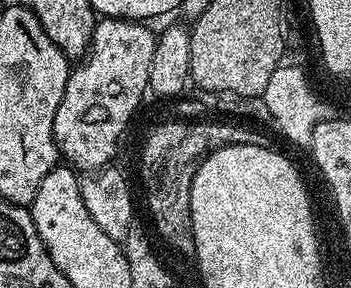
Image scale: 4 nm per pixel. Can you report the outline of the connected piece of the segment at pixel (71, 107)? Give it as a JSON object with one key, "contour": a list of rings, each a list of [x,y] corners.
{"contour":[[[100,19],[96,23],[94,34],[91,35],[89,55],[78,66],[70,69],[61,106],[57,106],[57,114],[53,118],[53,134],[60,157],[80,173],[97,172],[114,161],[111,159],[114,158],[143,95],[148,95],[149,62],[153,62],[157,36],[147,28],[150,27],[146,23],[137,20]]]}

